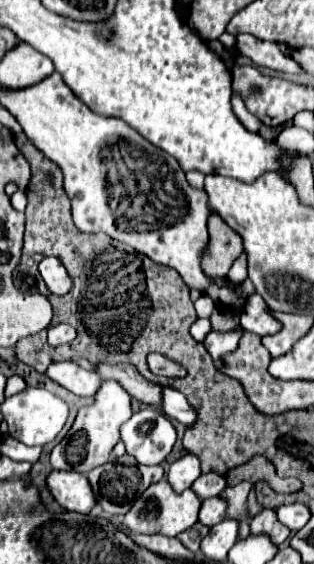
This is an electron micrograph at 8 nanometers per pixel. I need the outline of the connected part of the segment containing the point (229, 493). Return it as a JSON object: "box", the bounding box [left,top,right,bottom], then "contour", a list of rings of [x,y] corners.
{"box":[220,481,252,537],"contour":[[[244,481],[244,483],[238,483],[236,487],[228,487],[220,493],[228,501],[228,517],[240,519],[238,537],[244,537],[244,535],[250,533],[250,525],[248,525],[248,519],[246,519],[246,497],[248,497],[250,487],[252,487],[252,483]]]}

